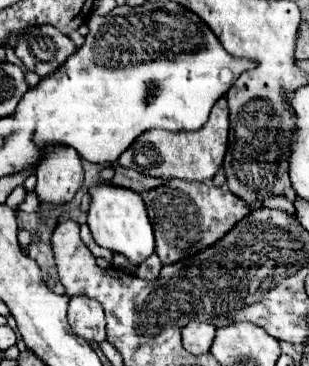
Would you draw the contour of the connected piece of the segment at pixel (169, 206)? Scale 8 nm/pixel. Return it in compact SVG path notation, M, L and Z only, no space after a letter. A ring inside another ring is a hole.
M166 180L164 186L144 192L142 198L148 208L156 236L156 254L162 264L174 264L184 256L210 248L210 244L216 244L222 236L226 236L226 232L230 232L230 228L234 228L234 224L246 218L252 210L244 200L238 200L238 196L228 190L186 180Z

